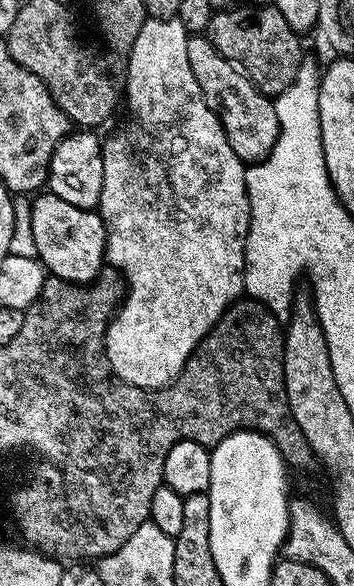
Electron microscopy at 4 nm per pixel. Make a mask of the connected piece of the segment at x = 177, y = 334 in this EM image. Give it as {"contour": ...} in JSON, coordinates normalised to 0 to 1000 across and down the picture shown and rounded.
{"contour":[[[427,27],[404,34],[395,51],[379,61],[379,68],[367,75],[367,87],[353,97],[356,102],[356,150],[350,143],[350,184],[367,189],[367,200],[325,222],[322,232],[297,234],[288,239],[288,275],[294,276],[294,324],[282,324],[282,345],[271,357],[280,369],[288,372],[288,384],[299,389],[299,435],[297,442],[311,444],[336,457],[331,462],[339,466],[342,476],[353,485],[350,510],[342,514],[339,524],[308,541],[305,551],[294,560],[294,614],[302,614],[311,623],[305,623],[308,633],[319,637],[336,650],[353,655],[370,655],[381,662],[395,662],[404,666],[438,666],[435,662],[458,662],[466,659],[489,657],[492,650],[500,648],[503,640],[514,637],[517,628],[525,626],[528,618],[537,614],[537,606],[559,596],[562,587],[571,585],[571,578],[593,568],[593,561],[605,558],[605,553],[619,546],[630,536],[636,536],[638,527],[661,517],[664,512],[675,510],[689,498],[689,466],[695,462],[695,452],[701,449],[695,442],[695,401],[706,391],[706,350],[712,346],[709,329],[695,319],[695,297],[701,292],[698,282],[678,271],[672,265],[655,256],[655,249],[644,249],[644,235],[633,229],[627,220],[627,210],[621,201],[599,189],[596,184],[582,177],[582,171],[571,166],[571,155],[565,147],[554,140],[554,133],[542,126],[542,113],[531,113],[531,72],[537,70],[537,61],[528,56],[520,38],[508,38],[500,27],[480,27],[469,34],[452,31],[449,27]]]}

